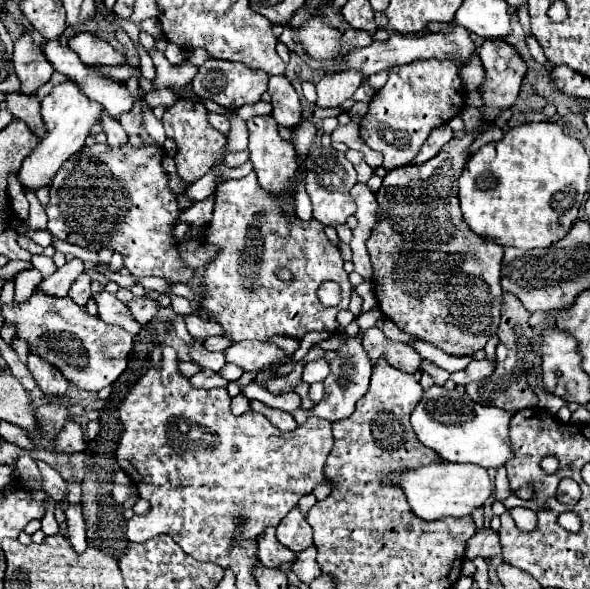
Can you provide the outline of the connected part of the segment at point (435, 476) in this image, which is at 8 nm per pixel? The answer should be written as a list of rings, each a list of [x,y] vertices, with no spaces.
[[[443,463],[443,465],[427,465],[413,471],[405,471],[403,475],[393,479],[399,487],[403,487],[411,509],[427,521],[439,517],[463,517],[471,515],[471,511],[487,501],[493,491],[489,471],[471,463]]]

